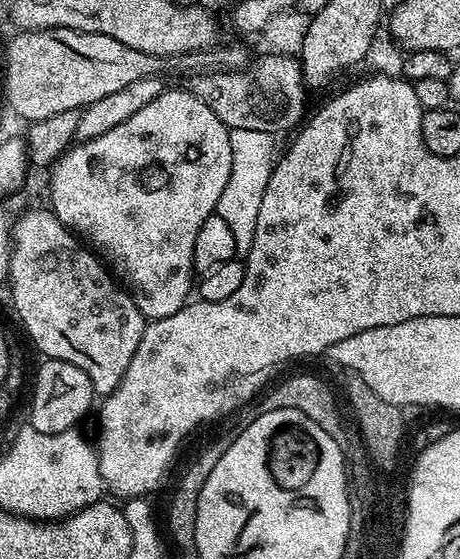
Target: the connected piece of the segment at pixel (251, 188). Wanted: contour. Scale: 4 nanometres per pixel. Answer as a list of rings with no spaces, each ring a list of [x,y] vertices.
[[[257,129],[231,131],[233,161],[229,169],[229,181],[225,181],[225,189],[221,189],[215,214],[229,224],[229,230],[233,232],[235,254],[239,257],[245,257],[251,252],[253,237],[257,237],[257,217],[261,210],[261,200],[265,198],[265,185],[269,185],[269,177],[277,162],[275,142],[276,136],[257,133]]]

